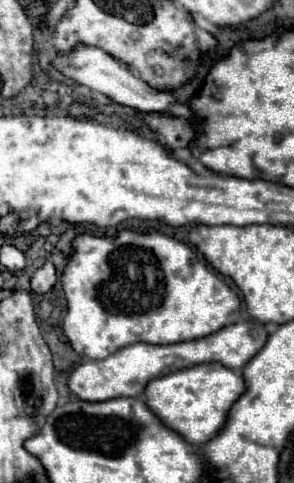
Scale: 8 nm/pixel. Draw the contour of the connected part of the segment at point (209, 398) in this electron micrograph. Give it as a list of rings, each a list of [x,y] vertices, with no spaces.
[[[204,363],[148,381],[144,397],[150,411],[168,429],[176,431],[190,445],[202,445],[222,429],[228,409],[240,397],[242,391],[244,379],[240,373],[226,369],[220,363]]]

